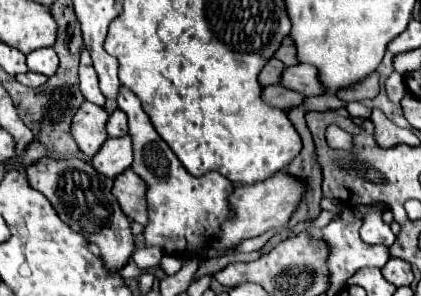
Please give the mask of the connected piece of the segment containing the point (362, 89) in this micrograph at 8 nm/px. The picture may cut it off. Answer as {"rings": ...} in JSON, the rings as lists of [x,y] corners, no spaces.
{"rings":[[[372,73],[370,77],[366,77],[364,81],[360,81],[358,85],[354,87],[348,87],[348,89],[342,89],[336,93],[338,99],[342,101],[362,101],[362,99],[372,99],[376,97],[380,85],[378,85],[378,73]]]}

